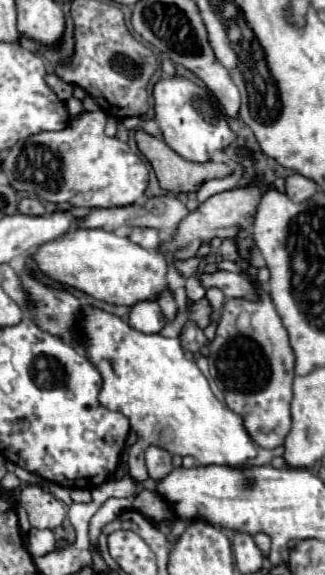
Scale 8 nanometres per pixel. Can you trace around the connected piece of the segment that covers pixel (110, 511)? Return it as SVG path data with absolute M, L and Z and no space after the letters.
M109 498L109 500L93 514L93 518L91 518L91 522L89 522L89 538L91 538L91 544L93 544L93 548L95 548L97 554L101 554L97 540L99 540L99 534L101 534L101 530L103 530L103 526L109 524L111 520L115 520L117 514L123 512L125 508L131 508L131 502L133 502L131 498Z

